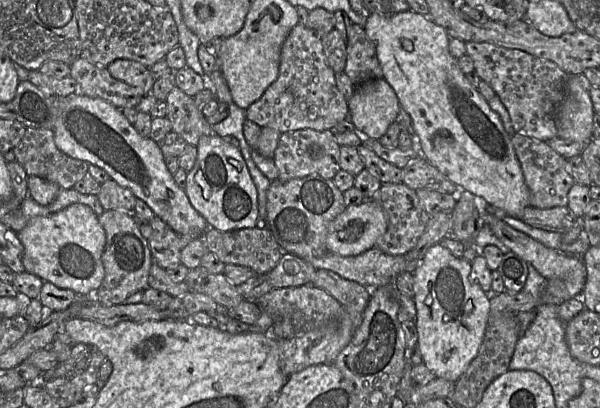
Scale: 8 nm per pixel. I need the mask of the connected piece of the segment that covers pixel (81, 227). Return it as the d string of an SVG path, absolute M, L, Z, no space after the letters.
M74 203L47 215L37 216L16 233L23 247L25 271L60 289L70 289L78 296L97 291L104 279L102 254L106 245L105 230L98 216L87 205Z

